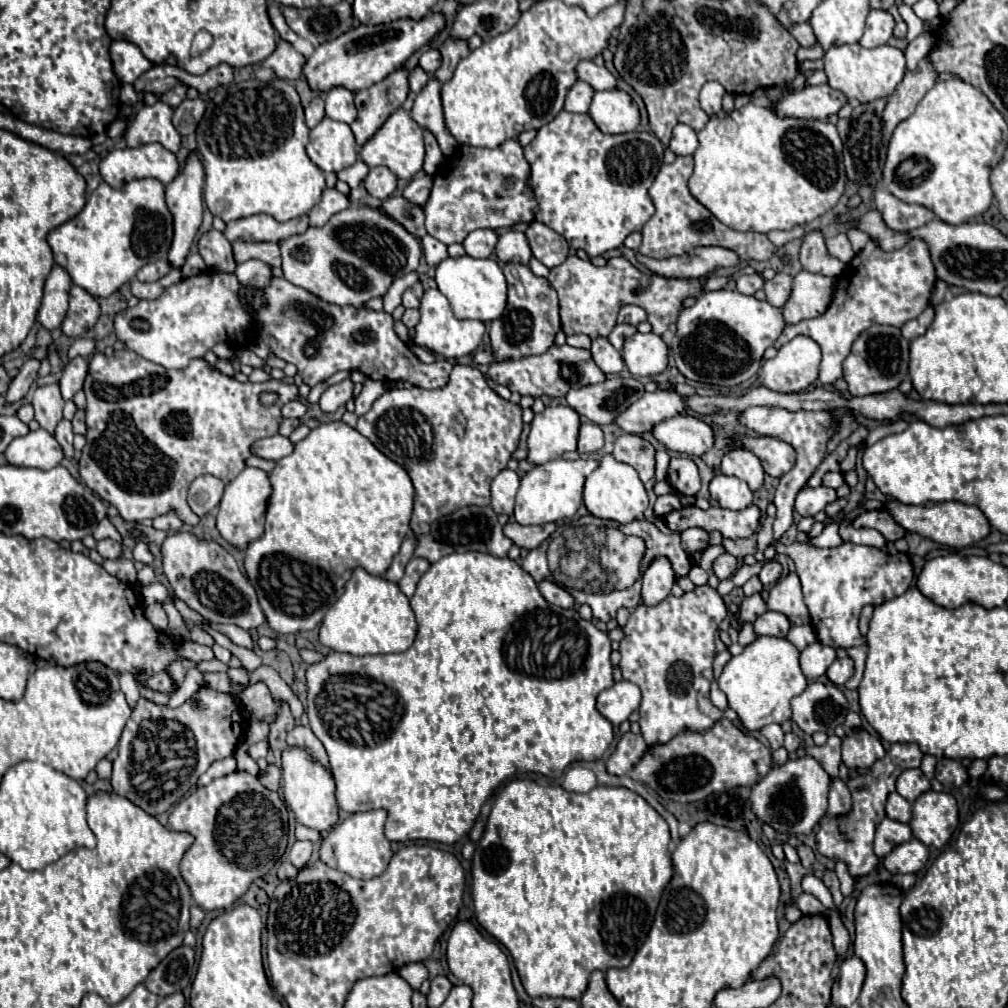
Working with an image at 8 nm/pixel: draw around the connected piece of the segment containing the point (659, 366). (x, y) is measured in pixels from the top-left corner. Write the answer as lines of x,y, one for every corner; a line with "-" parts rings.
635,332
623,344
623,362
633,376
655,376
667,366
667,344
653,332

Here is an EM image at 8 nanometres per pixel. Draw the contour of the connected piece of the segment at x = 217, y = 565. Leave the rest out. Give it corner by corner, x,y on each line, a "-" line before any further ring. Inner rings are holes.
177,532
165,538
161,554
163,572
171,582
173,594
191,610
201,614
207,622
235,624
245,630
259,628
267,622
253,584
247,580
247,576
241,574
235,558
217,542
197,540
189,532

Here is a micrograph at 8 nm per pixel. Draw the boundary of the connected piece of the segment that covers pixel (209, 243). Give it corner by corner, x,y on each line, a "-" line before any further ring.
209,230
199,238
199,254
205,260
209,270
219,270
219,272
233,272
235,270
235,260
231,252
229,240
219,230

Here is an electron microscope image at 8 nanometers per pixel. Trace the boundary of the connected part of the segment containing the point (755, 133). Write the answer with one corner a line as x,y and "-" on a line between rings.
749,102
725,118
711,118
699,132
695,172
689,178
689,190
697,202
733,230
763,234
771,230
791,230
825,214
841,198
847,184
841,150
843,144
833,124
823,120
779,118
773,110

